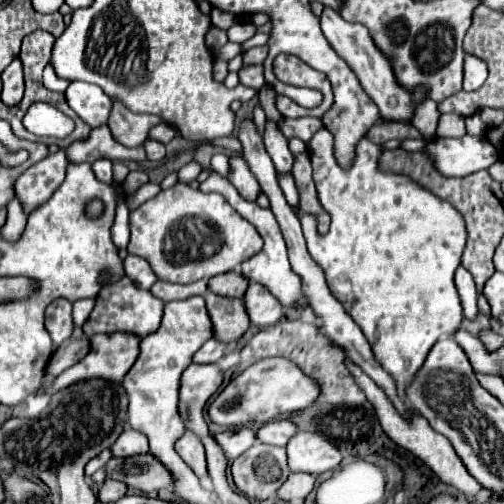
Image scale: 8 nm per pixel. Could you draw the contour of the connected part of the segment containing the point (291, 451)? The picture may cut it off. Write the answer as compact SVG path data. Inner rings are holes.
M299 431L287 443L287 465L293 473L321 475L341 463L341 453L319 433Z

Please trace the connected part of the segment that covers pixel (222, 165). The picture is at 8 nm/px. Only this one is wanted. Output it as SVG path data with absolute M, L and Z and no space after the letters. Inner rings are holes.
M223 153L213 155L213 159L211 159L211 169L217 171L221 177L229 177L229 175L231 175L231 163L229 163L229 157L223 155Z

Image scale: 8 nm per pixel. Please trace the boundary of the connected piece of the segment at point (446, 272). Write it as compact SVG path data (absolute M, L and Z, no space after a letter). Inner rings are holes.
M319 129L309 141L313 181L321 207L331 215L331 229L327 235L319 235L315 231L315 215L303 213L303 235L309 255L323 269L333 297L361 327L375 359L387 373L391 373L397 385L397 393L405 397L405 389L415 379L433 343L437 343L441 335L455 335L461 329L463 309L457 287L453 283L453 275L461 265L461 255L467 245L467 227L461 213L453 205L439 197L433 197L433 193L409 181L409 177L381 173L377 169L377 159L381 155L379 145L371 143L369 139L361 139L355 145L355 163L349 169L339 167L335 161L333 145L333 133L327 129ZM343 281L347 281L351 287L347 293L341 291Z

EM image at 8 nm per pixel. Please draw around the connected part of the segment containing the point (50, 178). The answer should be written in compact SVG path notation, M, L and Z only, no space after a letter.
M63 149L57 153L47 155L33 167L29 167L17 181L15 181L15 195L23 201L25 209L31 211L37 205L45 203L65 181L69 159Z

